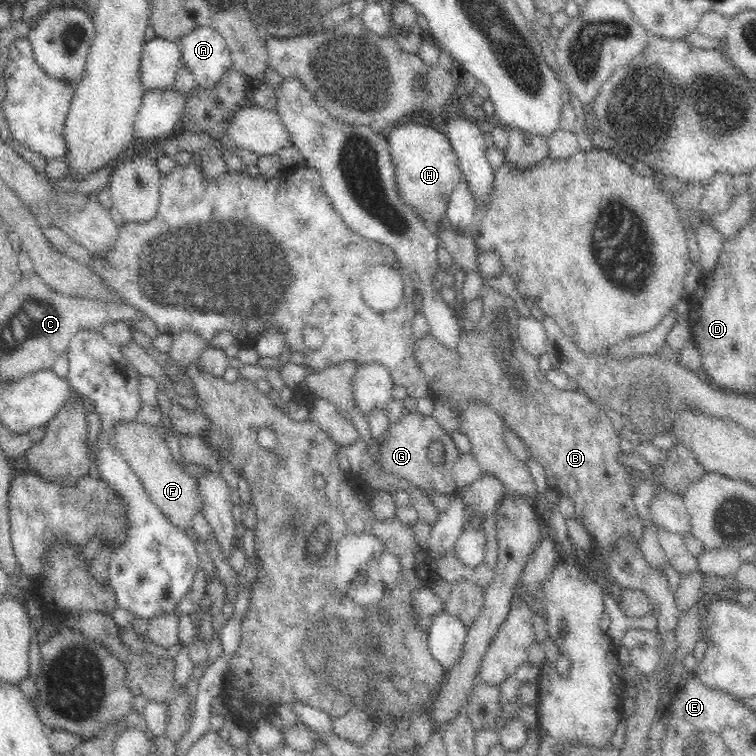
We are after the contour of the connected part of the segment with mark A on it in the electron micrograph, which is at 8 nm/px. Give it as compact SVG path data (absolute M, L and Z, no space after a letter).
M198 26L179 43L181 60L193 74L194 87L211 90L233 68L226 41L211 27Z

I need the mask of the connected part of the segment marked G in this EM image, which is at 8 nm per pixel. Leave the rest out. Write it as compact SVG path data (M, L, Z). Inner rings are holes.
M417 409L405 410L398 422L390 423L385 437L378 443L379 451L377 456L373 457L373 462L380 473L406 480L414 488L426 493L434 491L436 494L452 496L453 491L458 489L453 480L452 467L460 452L451 436L440 428L432 415L423 416ZM432 444L439 444L441 448L441 459L437 463L430 459Z

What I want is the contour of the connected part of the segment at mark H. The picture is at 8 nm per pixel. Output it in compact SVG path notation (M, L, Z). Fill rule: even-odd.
M398 124L385 134L392 162L396 169L396 185L406 201L432 232L434 223L444 220L451 194L464 179L460 161L446 133L424 124Z

